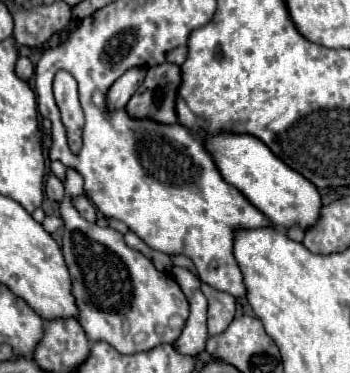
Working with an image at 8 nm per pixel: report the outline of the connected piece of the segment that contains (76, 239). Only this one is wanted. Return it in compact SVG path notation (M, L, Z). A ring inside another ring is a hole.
M67 168L65 196L59 202L59 212L61 212L63 228L65 228L61 248L63 248L67 268L71 272L71 278L73 278L73 294L79 306L79 322L83 330L87 332L87 338L93 342L107 342L121 354L145 352L159 344L175 344L175 340L181 336L183 326L175 326L171 320L181 318L181 322L185 322L189 316L189 302L183 290L171 278L171 274L157 270L147 256L143 256L139 250L129 248L121 232L113 228L99 228L97 224L87 222L73 204L73 200L79 196L83 196L83 178L75 168ZM139 334L143 334L143 340L137 340Z

